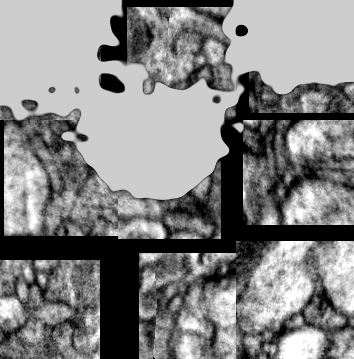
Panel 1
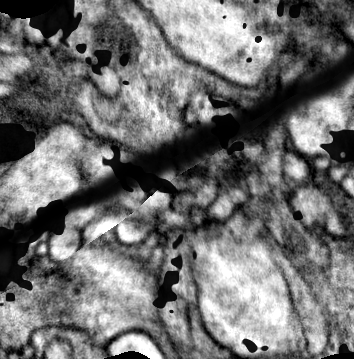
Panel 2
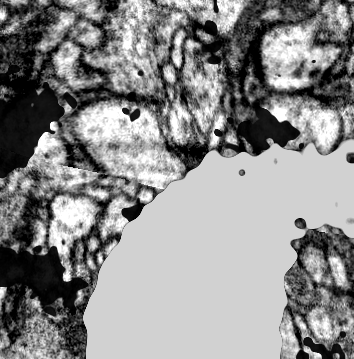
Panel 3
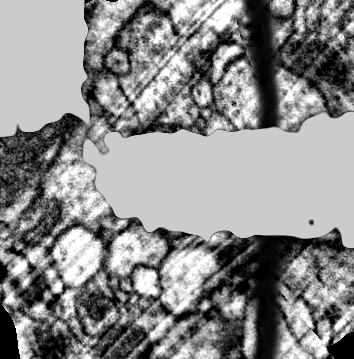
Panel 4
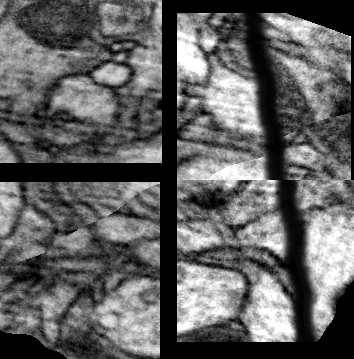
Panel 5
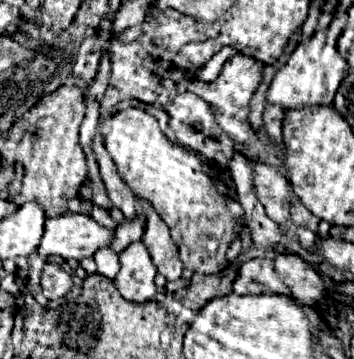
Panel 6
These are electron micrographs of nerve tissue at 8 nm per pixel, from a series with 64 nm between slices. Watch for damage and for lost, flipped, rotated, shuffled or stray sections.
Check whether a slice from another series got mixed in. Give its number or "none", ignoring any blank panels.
none

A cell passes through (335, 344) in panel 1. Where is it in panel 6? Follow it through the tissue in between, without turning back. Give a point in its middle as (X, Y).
(75, 236)

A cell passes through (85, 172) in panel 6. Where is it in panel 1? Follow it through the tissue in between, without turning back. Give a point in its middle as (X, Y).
(277, 289)

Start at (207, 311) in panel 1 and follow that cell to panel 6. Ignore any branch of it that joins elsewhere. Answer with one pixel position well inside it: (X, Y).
(251, 340)

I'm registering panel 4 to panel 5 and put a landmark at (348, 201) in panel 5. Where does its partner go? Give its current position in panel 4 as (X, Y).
(153, 5)

